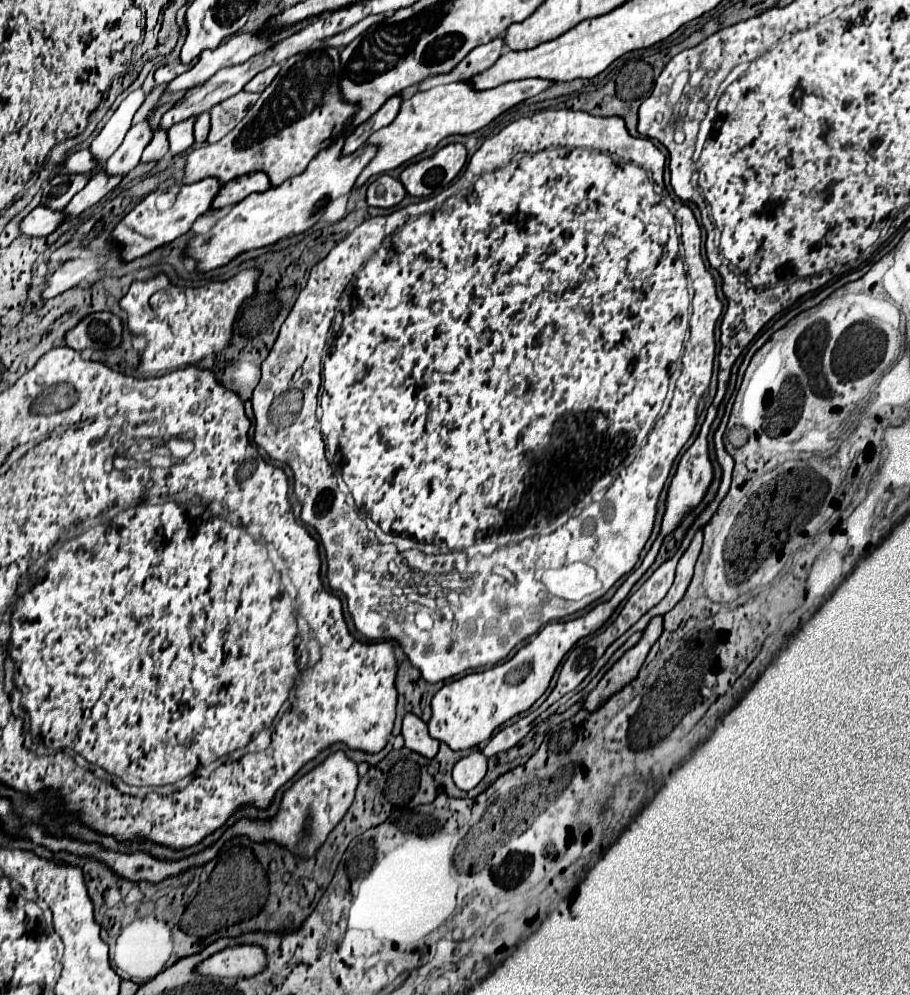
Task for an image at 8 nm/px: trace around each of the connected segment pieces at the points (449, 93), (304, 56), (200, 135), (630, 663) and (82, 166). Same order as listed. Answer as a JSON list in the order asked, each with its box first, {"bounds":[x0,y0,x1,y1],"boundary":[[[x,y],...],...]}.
[{"bounds":[356,79,554,187],"boundary":[[[520,79],[520,81],[502,83],[494,89],[478,91],[470,85],[470,81],[458,81],[458,83],[438,85],[428,91],[416,93],[414,97],[410,97],[402,103],[398,117],[390,125],[382,127],[378,133],[374,133],[368,139],[368,143],[378,143],[380,149],[378,149],[376,159],[370,161],[368,167],[362,171],[362,175],[358,177],[356,187],[364,185],[368,181],[368,177],[372,177],[372,175],[382,175],[382,173],[410,161],[412,157],[420,155],[422,151],[434,149],[448,135],[466,135],[466,133],[474,133],[474,131],[482,129],[492,119],[496,119],[500,113],[508,111],[510,107],[518,105],[524,99],[538,95],[540,91],[546,91],[552,85],[554,83],[550,83],[548,79]]]},{"bounds":[184,47,358,187],"boundary":[[[318,47],[290,57],[256,105],[250,107],[248,115],[226,137],[212,145],[204,143],[188,155],[184,183],[194,183],[210,175],[226,183],[238,175],[264,171],[276,187],[288,177],[302,173],[320,149],[342,137],[344,123],[348,125],[358,111],[358,103],[342,97],[340,77],[340,53],[334,47]]]},{"bounds":[194,113,210,143],"boundary":[[[202,113],[196,117],[194,121],[194,139],[196,143],[204,143],[208,137],[208,129],[210,129],[210,115]]]},{"bounds":[584,615,662,711],"boundary":[[[656,615],[656,617],[650,619],[650,623],[646,625],[646,629],[642,631],[640,641],[638,641],[632,649],[628,649],[628,651],[606,671],[606,675],[600,679],[598,687],[586,697],[584,709],[594,711],[598,705],[604,703],[604,699],[608,699],[612,693],[616,693],[616,691],[622,689],[626,683],[630,683],[630,681],[638,675],[638,671],[640,671],[640,667],[642,667],[642,663],[644,663],[644,659],[646,659],[646,655],[648,655],[648,651],[652,649],[652,645],[658,641],[660,635],[662,635],[662,615]]]},{"bounds":[56,149,94,175],"boundary":[[[80,149],[80,151],[74,151],[70,157],[66,157],[62,163],[56,165],[58,169],[58,175],[60,173],[88,173],[90,167],[94,167],[94,159],[90,155],[88,149]]]}]

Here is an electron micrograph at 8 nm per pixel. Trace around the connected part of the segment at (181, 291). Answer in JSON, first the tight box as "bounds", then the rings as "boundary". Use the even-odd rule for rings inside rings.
{"bounds":[120,267,260,375],"boundary":[[[254,267],[240,271],[228,281],[211,281],[201,287],[174,285],[166,273],[158,273],[148,281],[132,281],[130,291],[120,299],[120,307],[128,315],[126,325],[130,333],[146,339],[136,371],[142,375],[164,375],[180,367],[196,365],[206,355],[228,349],[240,305],[254,297],[258,279],[260,269]]]}

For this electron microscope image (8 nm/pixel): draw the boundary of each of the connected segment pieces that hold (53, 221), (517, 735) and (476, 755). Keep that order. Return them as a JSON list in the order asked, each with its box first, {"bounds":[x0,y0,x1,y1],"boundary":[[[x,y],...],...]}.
[{"bounds":[20,205,62,237],"boundary":[[[38,205],[20,221],[20,233],[24,237],[46,237],[62,223],[62,211],[50,211],[48,207]]]},{"bounds":[482,713,540,757],"boundary":[[[536,713],[536,715],[526,715],[526,717],[522,717],[522,719],[518,719],[514,725],[506,725],[506,727],[502,727],[500,731],[496,731],[492,737],[490,737],[490,741],[486,743],[486,747],[482,749],[482,753],[486,755],[486,757],[492,757],[492,755],[496,755],[496,753],[502,753],[502,751],[508,751],[510,747],[514,747],[522,737],[526,737],[528,735],[528,731],[534,727],[534,719],[538,717],[540,713]]]},{"bounds":[454,751,486,791],"boundary":[[[474,751],[466,757],[462,757],[456,765],[454,765],[454,783],[462,789],[462,791],[470,791],[472,787],[476,787],[482,777],[486,775],[486,757],[480,751]]]}]

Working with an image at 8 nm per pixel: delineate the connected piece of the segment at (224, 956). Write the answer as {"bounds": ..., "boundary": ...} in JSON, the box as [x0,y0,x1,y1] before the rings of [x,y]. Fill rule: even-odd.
{"bounds":[194,945,268,979],"boundary":[[[232,945],[210,955],[194,967],[194,973],[208,977],[248,979],[262,973],[268,965],[268,953],[262,945]]]}

